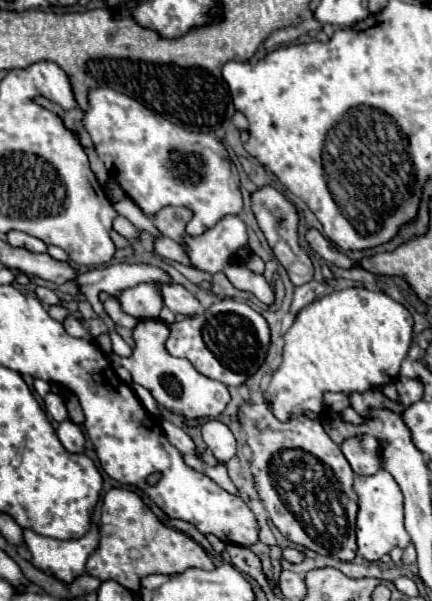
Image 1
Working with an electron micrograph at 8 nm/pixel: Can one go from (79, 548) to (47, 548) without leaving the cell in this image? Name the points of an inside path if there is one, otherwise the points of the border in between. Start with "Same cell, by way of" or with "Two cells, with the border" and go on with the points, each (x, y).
Same cell, by way of (46, 555)

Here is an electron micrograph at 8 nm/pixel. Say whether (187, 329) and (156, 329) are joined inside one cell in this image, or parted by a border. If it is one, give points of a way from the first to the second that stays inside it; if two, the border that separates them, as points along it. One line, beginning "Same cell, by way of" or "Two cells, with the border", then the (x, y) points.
Two cells, with the border (170, 326), (170, 335), (166, 342), (167, 351), (173, 357), (189, 359), (199, 373), (228, 386)

